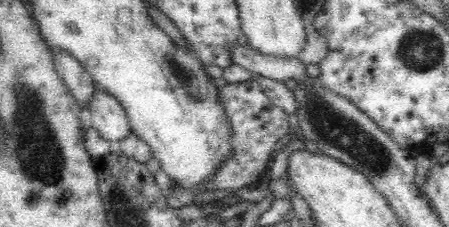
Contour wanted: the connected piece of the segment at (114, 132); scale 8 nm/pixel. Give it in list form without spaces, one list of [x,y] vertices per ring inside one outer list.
[[[95,86],[95,91],[88,99],[87,110],[91,119],[89,126],[95,128],[114,147],[132,132],[121,102],[99,86]]]

